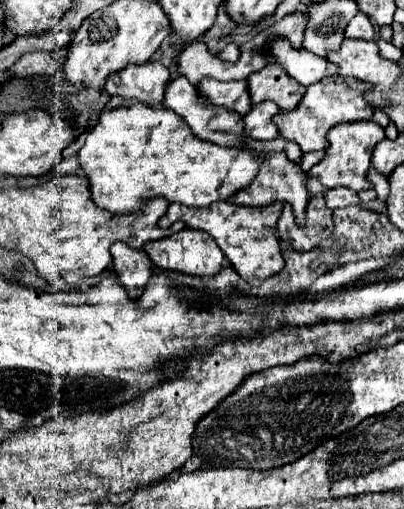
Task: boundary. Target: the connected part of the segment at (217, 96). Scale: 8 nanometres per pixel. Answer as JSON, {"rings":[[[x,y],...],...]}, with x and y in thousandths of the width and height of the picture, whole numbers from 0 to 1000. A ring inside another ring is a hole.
{"rings":[[[500,155],[490,167],[490,187],[535,210],[569,214],[589,226],[609,226],[619,218],[619,187],[609,159],[530,159],[530,155]]]}

